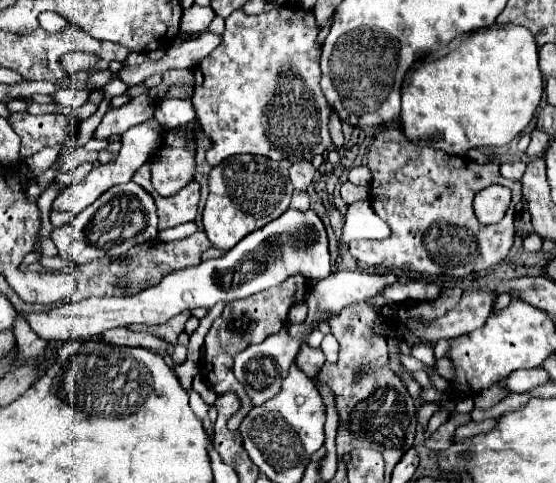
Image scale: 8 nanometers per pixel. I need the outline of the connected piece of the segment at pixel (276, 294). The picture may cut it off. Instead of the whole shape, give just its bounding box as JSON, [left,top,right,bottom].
[205,275,307,417]

